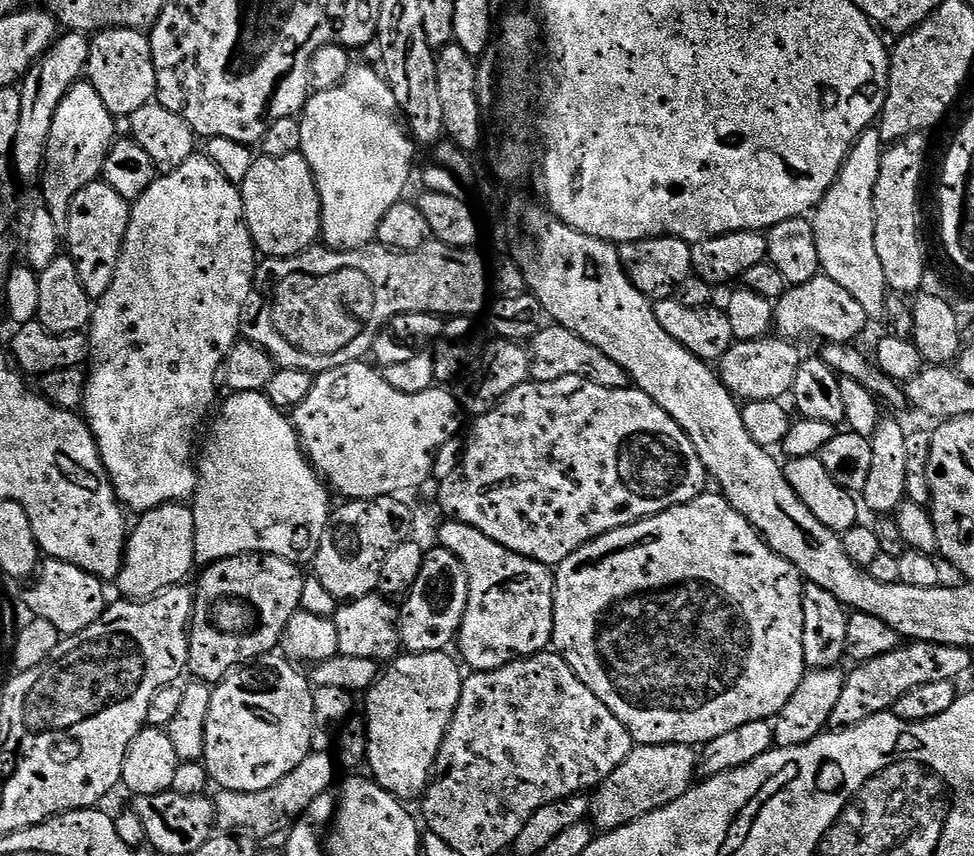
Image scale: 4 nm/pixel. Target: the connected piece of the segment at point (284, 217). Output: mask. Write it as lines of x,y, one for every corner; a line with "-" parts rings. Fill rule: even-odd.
299,151
283,154
264,154
264,157
253,159
244,183
239,185
240,197
244,199
244,221
252,235
252,243
257,253
264,258
292,258
312,239
322,232
320,222
320,193
316,190
316,177
308,159

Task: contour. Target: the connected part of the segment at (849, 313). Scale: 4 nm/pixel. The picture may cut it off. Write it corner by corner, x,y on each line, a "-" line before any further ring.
823,282
795,285
774,306
774,328
778,330
777,335
784,340
794,338
799,332
816,332
830,342
850,342
854,337
860,335
870,323
864,306
856,299
849,299
847,310
838,310
838,300
844,296
844,291
838,285

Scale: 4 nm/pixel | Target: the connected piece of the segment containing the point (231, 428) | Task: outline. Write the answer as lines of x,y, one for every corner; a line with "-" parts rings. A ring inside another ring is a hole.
233,391
231,395
224,405
219,405
220,417
212,428
212,437
204,453
198,456
198,487
192,508
196,523
197,561
207,566
250,552
287,557
311,553
313,542
318,542
328,527
329,489
322,483
317,469
313,465
311,468
307,458
300,453
300,440
291,422
284,417
287,415
273,406
263,391
-
256,492
260,492
260,508
252,508
252,496
256,496

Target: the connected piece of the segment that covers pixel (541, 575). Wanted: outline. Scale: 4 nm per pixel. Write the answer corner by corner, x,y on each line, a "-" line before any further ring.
452,518
440,528
440,544
453,552
467,581
468,605
460,623
458,645
473,673
497,672
508,664
543,652
552,644
556,582
549,565
520,556
486,538
482,530

